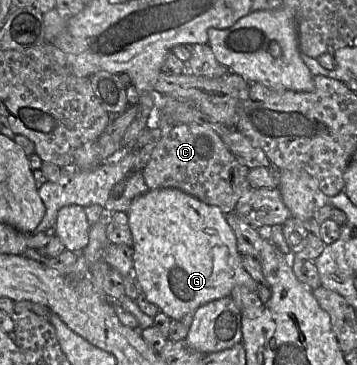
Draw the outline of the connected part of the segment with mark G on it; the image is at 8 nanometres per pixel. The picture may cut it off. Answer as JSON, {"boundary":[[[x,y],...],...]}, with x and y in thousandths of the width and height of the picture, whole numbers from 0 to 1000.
{"boundary":[[[448,515],[373,545],[356,589],[373,647],[375,753],[412,822],[479,874],[510,874],[588,825],[644,811],[667,781],[720,800],[723,775],[686,740],[655,633],[611,564],[580,559],[493,515]]]}

